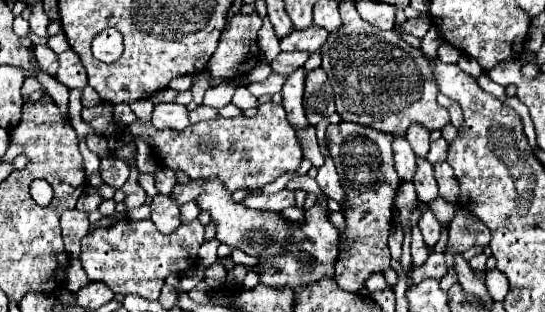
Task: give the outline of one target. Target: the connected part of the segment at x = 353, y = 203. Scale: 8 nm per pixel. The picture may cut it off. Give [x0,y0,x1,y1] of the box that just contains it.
[326,121,400,293]

